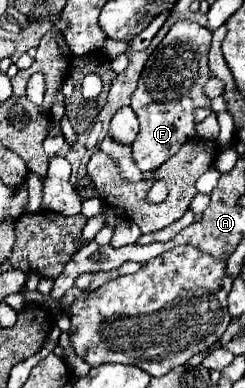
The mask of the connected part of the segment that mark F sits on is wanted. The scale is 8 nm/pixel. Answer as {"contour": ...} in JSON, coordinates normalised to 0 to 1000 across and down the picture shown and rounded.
{"contour":[[[731,52],[665,108],[633,124],[543,237],[535,278],[567,304],[576,335],[543,366],[543,407],[584,443],[641,438],[780,356],[796,356],[796,278],[853,278],[861,258],[829,242],[837,211],[861,201],[845,175],[845,134],[861,119],[861,82],[771,52]]]}

